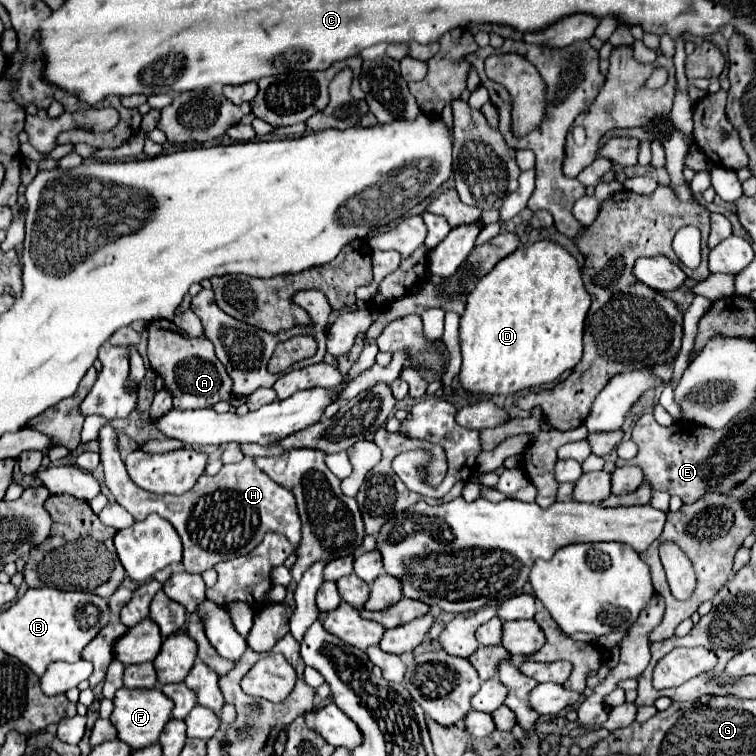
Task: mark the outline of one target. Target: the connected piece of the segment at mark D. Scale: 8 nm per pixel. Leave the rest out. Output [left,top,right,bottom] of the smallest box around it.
[459,240,591,394]

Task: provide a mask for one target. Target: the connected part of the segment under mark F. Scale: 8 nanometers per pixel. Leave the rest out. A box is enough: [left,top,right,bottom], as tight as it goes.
[111,688,173,750]

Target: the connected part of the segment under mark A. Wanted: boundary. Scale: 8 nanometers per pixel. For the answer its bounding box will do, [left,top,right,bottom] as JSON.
[147,320,233,410]

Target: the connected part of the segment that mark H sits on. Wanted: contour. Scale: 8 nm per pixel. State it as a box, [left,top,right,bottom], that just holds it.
[99,424,301,574]

